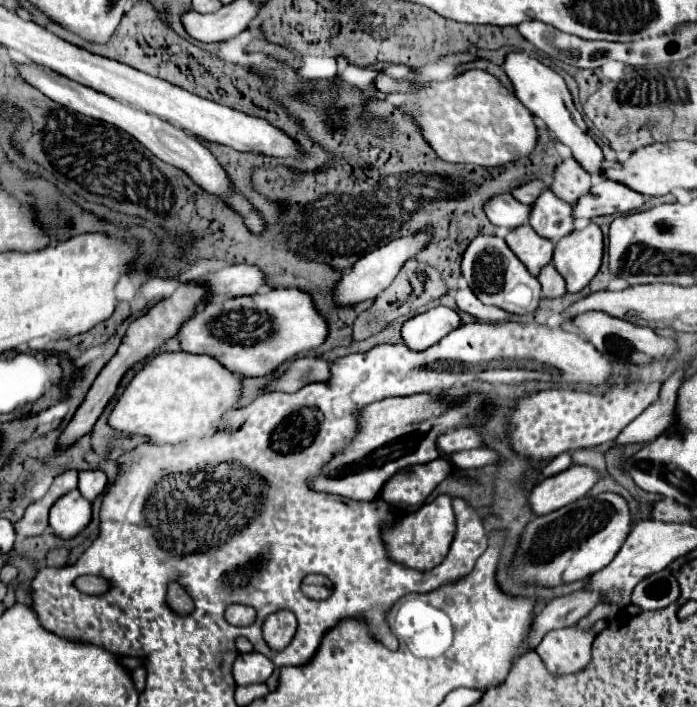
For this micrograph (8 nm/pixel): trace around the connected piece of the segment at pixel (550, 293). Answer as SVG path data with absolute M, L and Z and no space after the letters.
M546 265L546 267L540 271L538 281L540 281L540 285L542 285L542 295L544 295L544 297L554 299L554 297L562 297L562 295L566 293L566 289L564 289L564 279L556 273L556 269L554 269L552 265Z

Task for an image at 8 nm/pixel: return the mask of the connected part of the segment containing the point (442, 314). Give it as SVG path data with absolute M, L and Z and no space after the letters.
M434 307L402 325L402 341L412 351L424 351L446 337L446 333L456 329L456 323L460 323L456 311L448 307Z

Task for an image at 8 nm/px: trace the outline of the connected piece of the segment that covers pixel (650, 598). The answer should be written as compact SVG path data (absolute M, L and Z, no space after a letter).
M668 567L660 573L648 575L632 591L632 603L642 609L662 609L672 605L680 597L680 585L676 573Z

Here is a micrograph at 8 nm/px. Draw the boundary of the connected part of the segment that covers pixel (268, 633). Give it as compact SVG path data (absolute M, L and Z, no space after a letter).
M278 611L278 613L272 613L266 621L264 621L264 639L266 643L274 649L274 651L280 651L284 649L294 633L296 633L296 617L290 613L290 611Z

